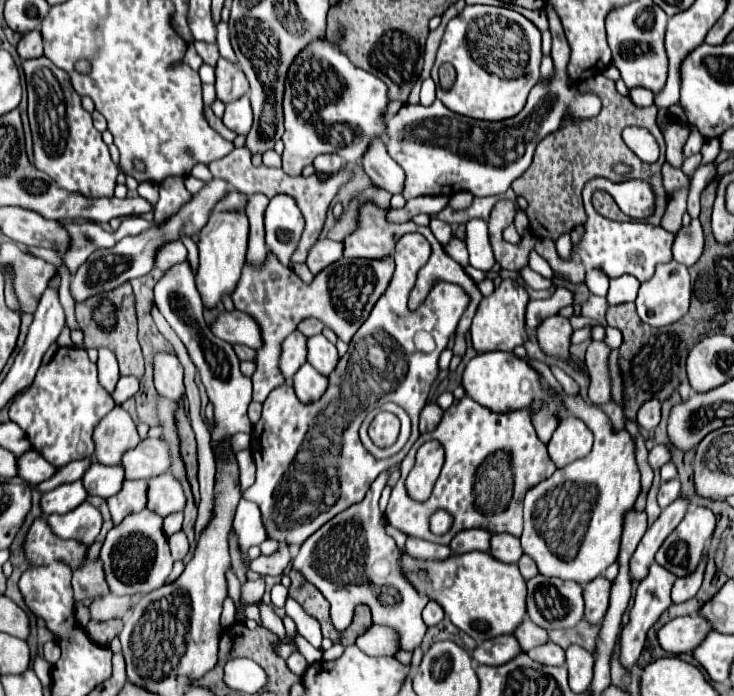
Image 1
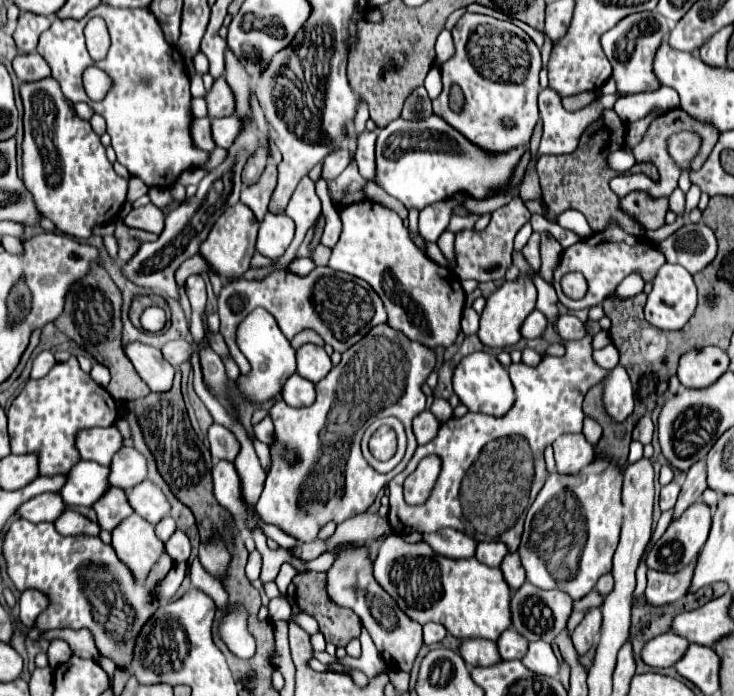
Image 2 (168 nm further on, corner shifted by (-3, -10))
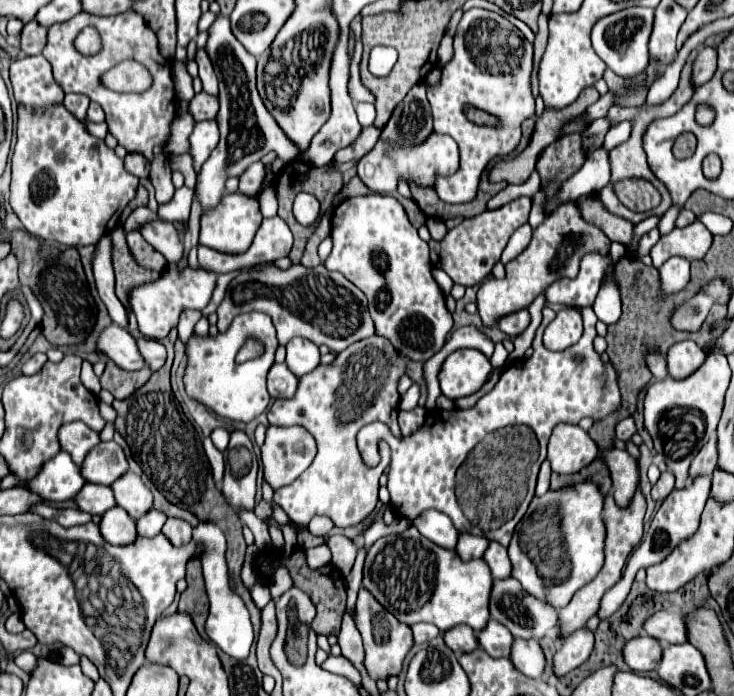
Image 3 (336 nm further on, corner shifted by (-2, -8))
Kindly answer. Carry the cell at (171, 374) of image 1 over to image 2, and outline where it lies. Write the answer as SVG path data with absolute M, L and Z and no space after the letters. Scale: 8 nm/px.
M129 343L125 345L125 355L135 365L141 379L151 387L151 391L169 391L175 377L175 367L165 363L165 357L159 349L143 345L143 343Z

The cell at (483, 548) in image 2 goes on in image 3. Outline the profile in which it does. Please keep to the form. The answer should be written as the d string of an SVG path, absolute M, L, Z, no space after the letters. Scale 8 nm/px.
M460 533L454 551L458 553L460 559L470 561L470 559L482 557L486 547L488 547L488 539L486 537L472 537L470 533Z

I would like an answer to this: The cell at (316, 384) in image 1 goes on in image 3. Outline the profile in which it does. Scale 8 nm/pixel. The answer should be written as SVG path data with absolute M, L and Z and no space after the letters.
M274 363L272 369L268 371L268 393L274 399L292 397L296 391L296 383L298 383L298 377L292 375L284 363L282 365Z

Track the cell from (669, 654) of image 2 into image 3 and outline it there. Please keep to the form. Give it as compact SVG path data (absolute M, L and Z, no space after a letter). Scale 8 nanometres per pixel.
M648 635L630 639L622 649L626 665L638 673L646 673L646 671L656 669L660 663L660 653L662 653L660 643Z

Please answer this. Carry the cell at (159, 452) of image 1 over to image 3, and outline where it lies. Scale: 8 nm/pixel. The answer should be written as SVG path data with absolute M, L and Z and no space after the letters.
M114 441L96 445L96 449L88 451L88 457L80 465L80 473L84 473L84 479L88 483L100 483L100 485L110 485L126 471L128 463L124 451Z

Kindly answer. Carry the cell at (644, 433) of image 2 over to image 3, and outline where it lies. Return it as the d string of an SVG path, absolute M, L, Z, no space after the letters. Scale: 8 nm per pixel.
M632 417L622 419L622 421L616 425L616 439L620 439L620 441L628 441L628 439L632 437L632 433L636 433L634 419L632 419Z

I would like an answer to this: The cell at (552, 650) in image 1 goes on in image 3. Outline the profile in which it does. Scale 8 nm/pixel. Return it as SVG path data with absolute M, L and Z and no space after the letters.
M514 639L510 659L520 673L524 673L526 677L532 677L532 679L540 679L544 673L544 667L546 667L544 653L536 639L528 639L528 641Z

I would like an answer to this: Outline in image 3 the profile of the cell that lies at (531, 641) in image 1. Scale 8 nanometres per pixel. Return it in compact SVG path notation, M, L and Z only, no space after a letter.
M488 621L488 625L476 633L478 645L490 655L490 657L508 657L510 649L512 649L512 633L508 633L508 629L504 629L504 625L500 625L498 621Z

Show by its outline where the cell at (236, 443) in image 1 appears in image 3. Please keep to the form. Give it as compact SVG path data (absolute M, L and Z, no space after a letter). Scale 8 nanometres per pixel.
M218 427L218 429L214 429L212 431L212 443L220 449L220 451L224 451L226 447L228 447L228 439L230 439L230 433L226 431L226 429L222 429L222 427Z

